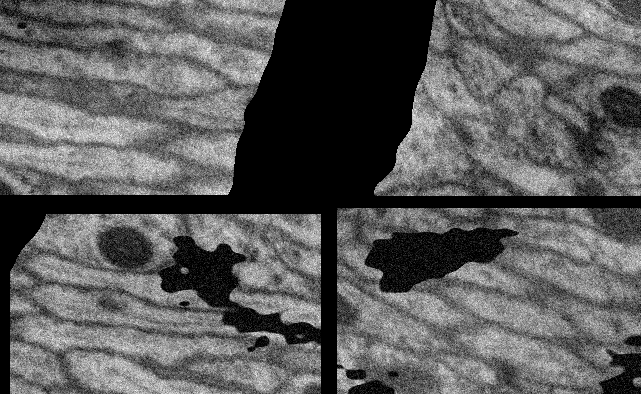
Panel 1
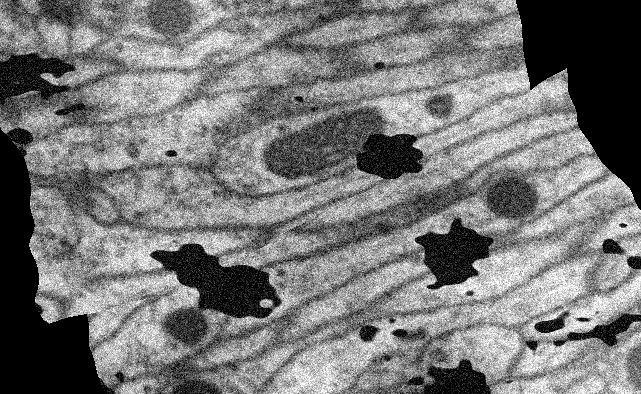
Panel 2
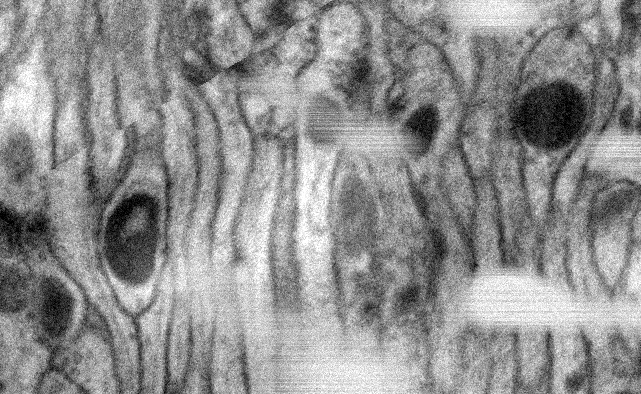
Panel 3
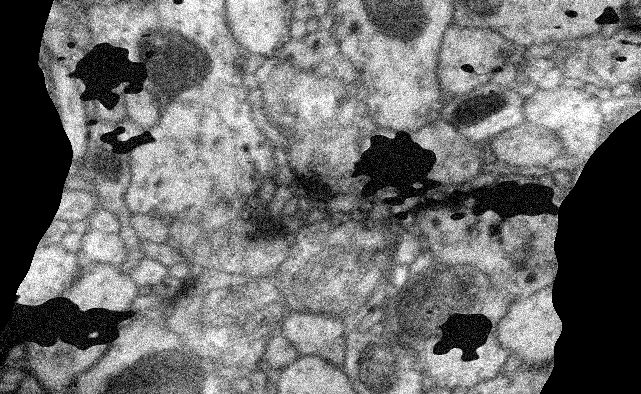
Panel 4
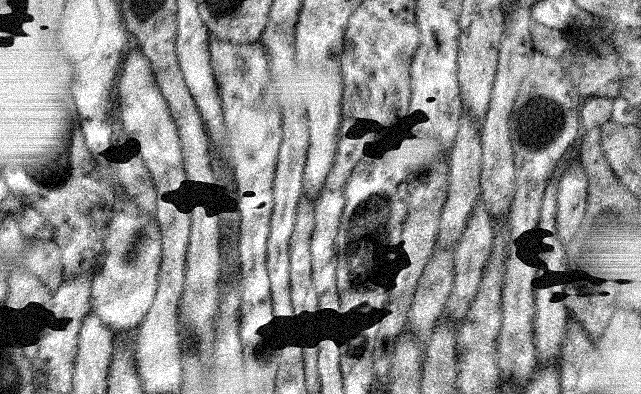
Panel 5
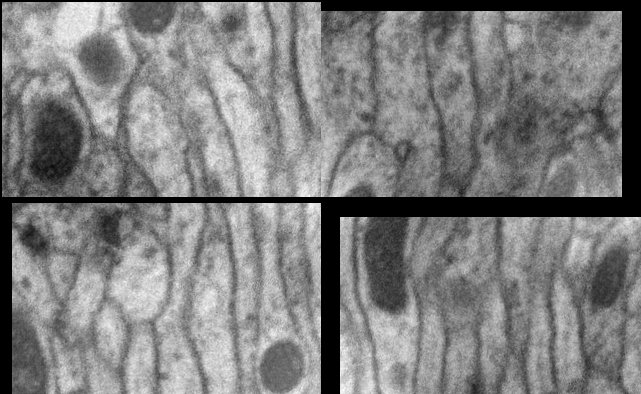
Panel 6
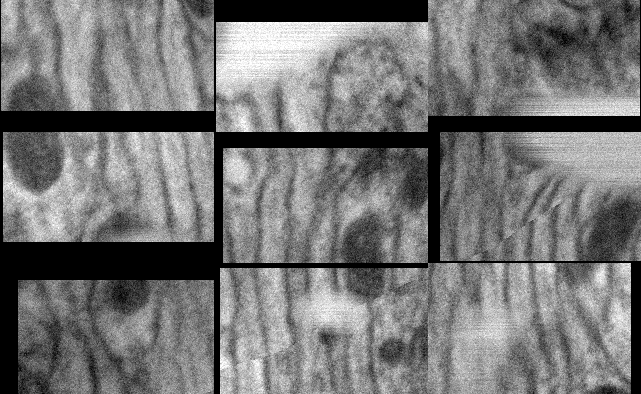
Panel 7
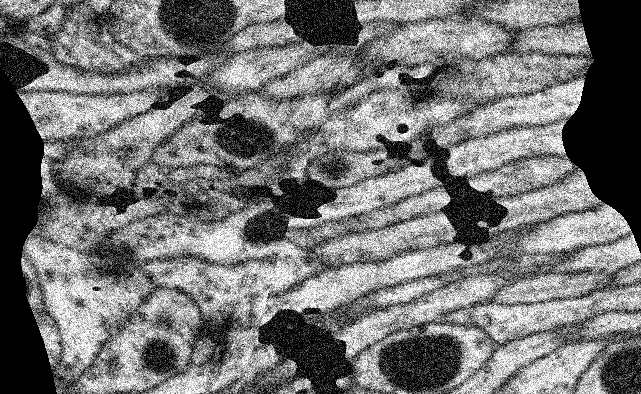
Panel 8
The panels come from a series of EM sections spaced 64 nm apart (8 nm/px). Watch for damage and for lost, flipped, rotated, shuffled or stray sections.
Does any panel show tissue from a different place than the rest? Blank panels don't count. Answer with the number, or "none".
4

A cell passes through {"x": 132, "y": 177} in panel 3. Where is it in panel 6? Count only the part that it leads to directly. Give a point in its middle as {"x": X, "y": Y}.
{"x": 140, "y": 277}

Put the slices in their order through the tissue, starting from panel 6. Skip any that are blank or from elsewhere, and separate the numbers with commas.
6, 2, 5, 7, 1, 8, 3

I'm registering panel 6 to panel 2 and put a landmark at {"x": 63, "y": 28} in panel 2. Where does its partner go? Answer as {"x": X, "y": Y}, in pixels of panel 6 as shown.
{"x": 534, "y": 23}

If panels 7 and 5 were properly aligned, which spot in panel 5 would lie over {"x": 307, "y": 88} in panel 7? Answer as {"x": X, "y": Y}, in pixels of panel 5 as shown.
{"x": 325, "y": 28}

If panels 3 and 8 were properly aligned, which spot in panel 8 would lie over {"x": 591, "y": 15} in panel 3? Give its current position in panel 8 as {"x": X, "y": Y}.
{"x": 91, "y": 1}

